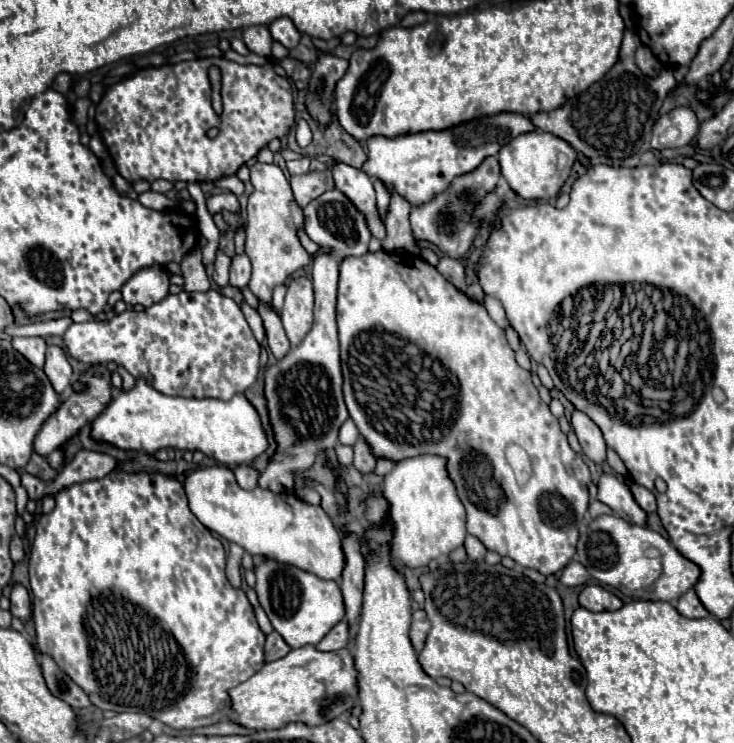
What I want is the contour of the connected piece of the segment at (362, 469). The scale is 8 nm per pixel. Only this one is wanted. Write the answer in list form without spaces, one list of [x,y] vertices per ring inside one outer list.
[[[359,439],[359,441],[353,445],[353,451],[355,451],[353,467],[355,467],[359,473],[363,473],[363,475],[371,473],[371,471],[375,469],[375,457],[369,453],[369,447],[365,445],[365,441]]]

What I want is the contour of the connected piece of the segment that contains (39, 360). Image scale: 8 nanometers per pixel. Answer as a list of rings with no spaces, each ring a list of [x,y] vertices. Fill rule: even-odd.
[[[13,337],[13,347],[35,367],[43,367],[47,345],[43,337]]]

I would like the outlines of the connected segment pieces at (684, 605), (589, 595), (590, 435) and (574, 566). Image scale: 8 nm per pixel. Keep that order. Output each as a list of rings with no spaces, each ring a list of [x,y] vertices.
[[[689,589],[687,593],[681,595],[681,599],[677,601],[677,611],[689,619],[701,619],[701,617],[709,615],[709,611],[701,605],[701,601],[693,589]]]
[[[585,585],[579,593],[581,607],[589,611],[615,611],[623,605],[623,601],[601,585]]]
[[[573,411],[573,417],[571,417],[571,427],[583,447],[583,455],[587,459],[591,459],[593,463],[601,465],[605,463],[607,459],[607,445],[605,445],[605,439],[603,439],[603,433],[601,429],[581,411]]]
[[[571,561],[559,579],[563,585],[567,587],[577,587],[577,585],[585,585],[589,581],[589,571],[579,563],[579,561]]]

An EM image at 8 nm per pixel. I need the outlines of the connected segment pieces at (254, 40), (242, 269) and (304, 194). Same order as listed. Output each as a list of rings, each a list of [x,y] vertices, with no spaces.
[[[253,25],[243,29],[243,43],[251,53],[257,53],[261,57],[271,57],[271,33],[267,25]]]
[[[235,255],[233,259],[231,259],[231,285],[235,287],[235,289],[243,289],[243,287],[247,287],[247,283],[249,283],[251,277],[251,262],[247,255]]]
[[[329,169],[325,171],[311,171],[307,175],[291,175],[289,179],[293,193],[295,193],[295,201],[305,207],[309,201],[313,201],[315,197],[323,195],[325,191],[331,191],[335,187],[333,175]]]

